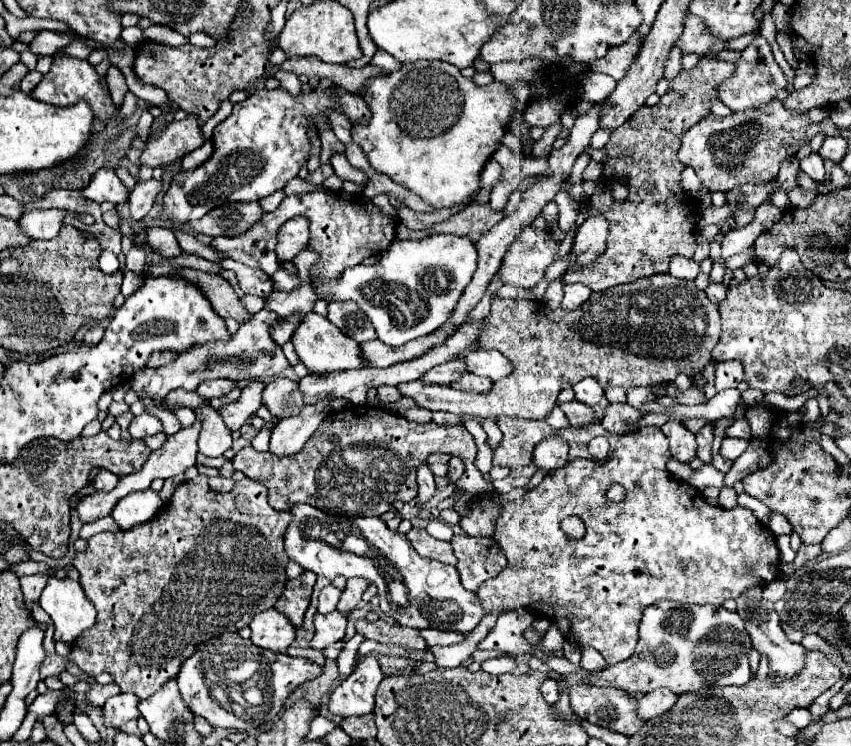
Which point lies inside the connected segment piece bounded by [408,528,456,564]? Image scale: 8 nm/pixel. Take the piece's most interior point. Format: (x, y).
(427, 546)

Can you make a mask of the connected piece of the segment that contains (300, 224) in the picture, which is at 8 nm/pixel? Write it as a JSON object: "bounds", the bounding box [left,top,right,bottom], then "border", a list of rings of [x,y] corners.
{"bounds":[276,218,308,262],"border":[[[292,218],[278,228],[278,244],[276,258],[278,262],[292,260],[298,252],[302,252],[308,244],[308,220]]]}

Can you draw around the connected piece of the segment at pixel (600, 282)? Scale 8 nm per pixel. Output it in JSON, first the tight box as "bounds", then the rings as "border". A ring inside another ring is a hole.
{"bounds":[562,56,734,292],"border":[[[702,56],[694,68],[682,70],[676,78],[670,80],[668,92],[660,98],[660,102],[656,106],[642,106],[640,110],[636,110],[636,114],[632,114],[632,118],[628,118],[620,128],[616,128],[610,134],[608,144],[602,148],[602,152],[606,154],[606,162],[602,166],[602,174],[598,180],[600,192],[598,192],[598,196],[590,198],[592,212],[602,212],[608,220],[608,246],[606,246],[606,252],[602,256],[598,256],[592,264],[588,264],[580,270],[568,270],[562,276],[564,284],[582,282],[590,290],[602,292],[616,284],[630,284],[644,276],[666,274],[670,258],[676,254],[684,256],[684,258],[694,256],[694,250],[696,250],[694,230],[698,224],[700,208],[696,208],[694,200],[684,192],[682,182],[680,182],[684,164],[674,158],[680,148],[682,130],[692,128],[696,122],[700,122],[700,118],[710,116],[710,106],[712,106],[712,102],[718,100],[718,88],[724,80],[728,80],[732,76],[732,70],[734,70],[734,66],[728,66],[728,62],[724,62],[720,58]],[[614,184],[624,184],[628,188],[626,200],[622,200],[622,202],[614,200],[614,196],[610,192],[610,186],[614,186]]]}

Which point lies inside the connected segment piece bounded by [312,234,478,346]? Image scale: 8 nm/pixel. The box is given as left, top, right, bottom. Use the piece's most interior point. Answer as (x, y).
(409, 292)

